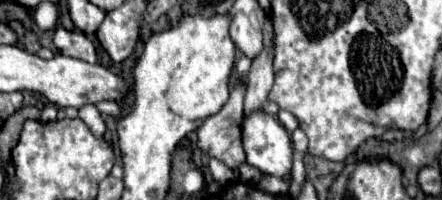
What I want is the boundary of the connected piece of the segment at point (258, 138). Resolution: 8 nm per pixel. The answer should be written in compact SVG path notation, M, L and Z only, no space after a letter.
M264 111L244 117L242 143L246 163L260 169L264 175L290 177L292 173L292 141L280 121Z

